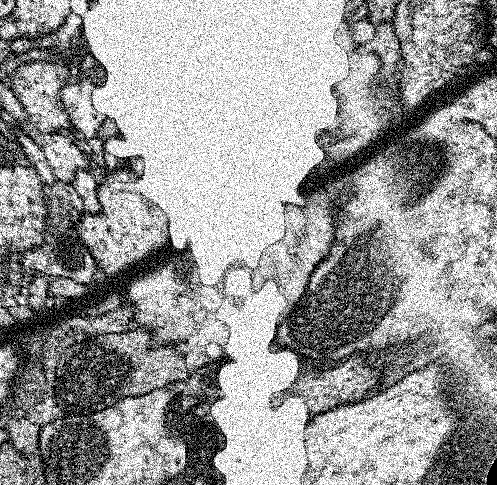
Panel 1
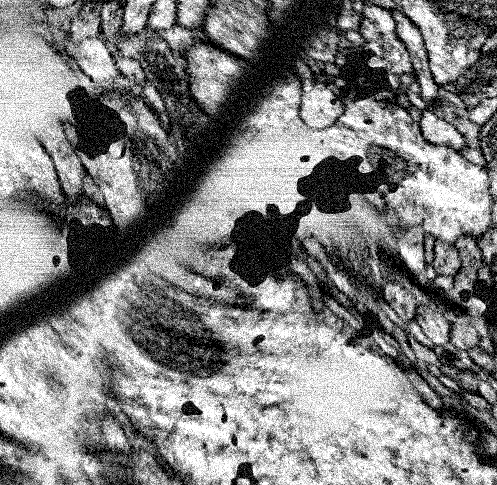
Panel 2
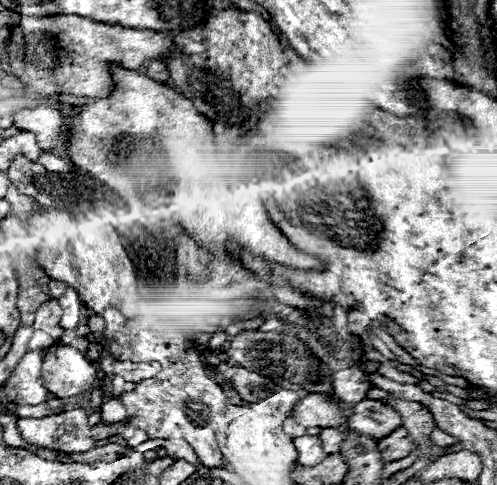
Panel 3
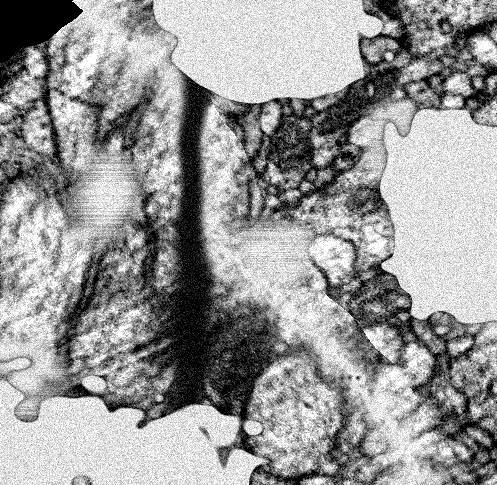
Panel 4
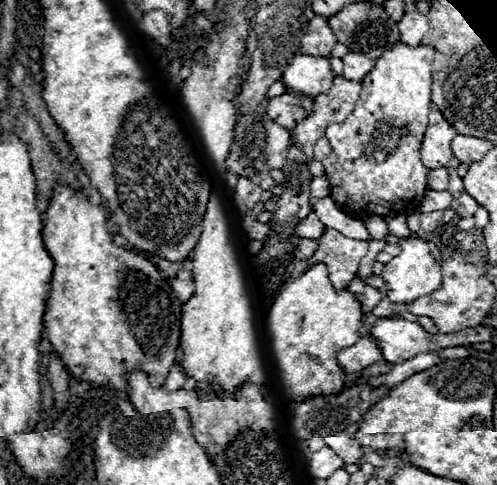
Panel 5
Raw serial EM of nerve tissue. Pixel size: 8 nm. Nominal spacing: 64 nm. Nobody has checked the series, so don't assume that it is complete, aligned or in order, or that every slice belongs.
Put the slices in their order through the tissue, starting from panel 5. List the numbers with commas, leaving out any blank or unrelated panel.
5, 1, 3, 2, 4

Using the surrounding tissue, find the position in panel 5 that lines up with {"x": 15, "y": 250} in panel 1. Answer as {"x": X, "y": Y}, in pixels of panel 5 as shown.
{"x": 417, "y": 455}

